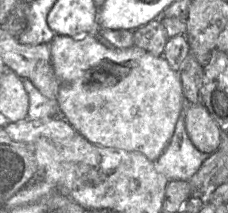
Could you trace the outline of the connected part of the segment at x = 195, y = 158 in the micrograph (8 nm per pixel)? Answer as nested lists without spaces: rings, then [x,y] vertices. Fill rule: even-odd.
[[[185,107],[175,125],[167,147],[155,161],[157,169],[170,180],[189,181],[210,154],[199,151],[189,138],[185,125]]]

